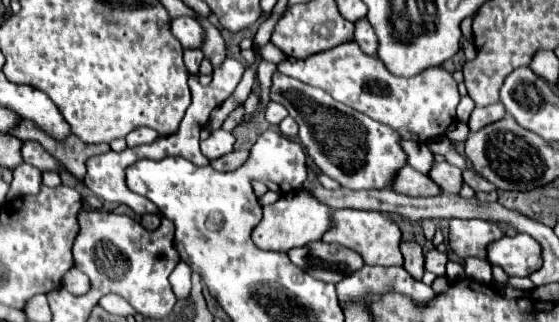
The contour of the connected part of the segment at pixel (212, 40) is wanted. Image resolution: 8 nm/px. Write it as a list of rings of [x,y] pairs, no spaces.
[[[197,16],[201,28],[205,30],[205,36],[203,36],[203,54],[205,58],[213,64],[213,68],[219,68],[219,64],[223,64],[223,60],[227,58],[225,54],[225,42],[223,42],[223,36],[221,32],[209,22],[209,18],[205,16]]]

